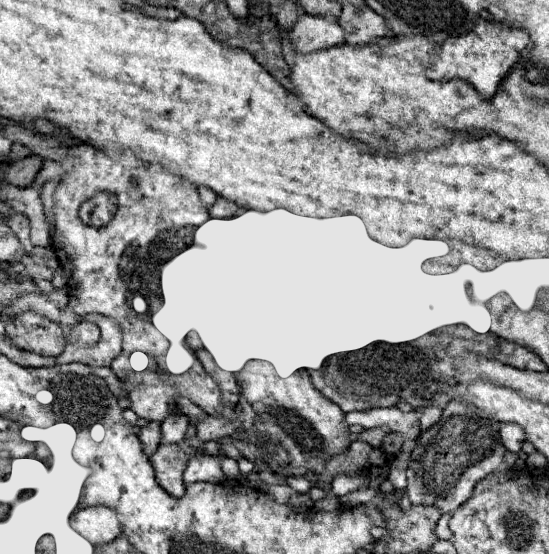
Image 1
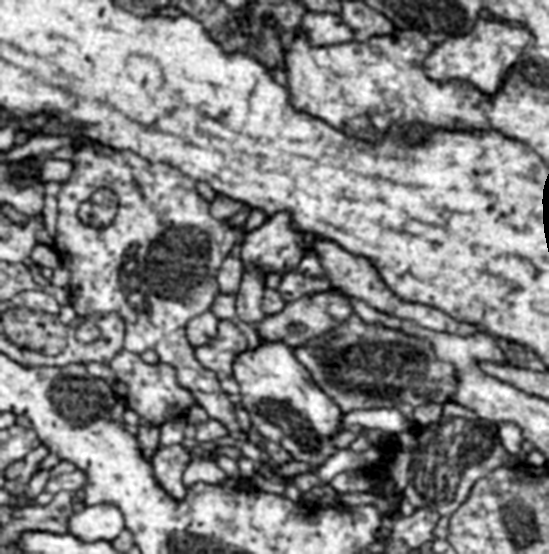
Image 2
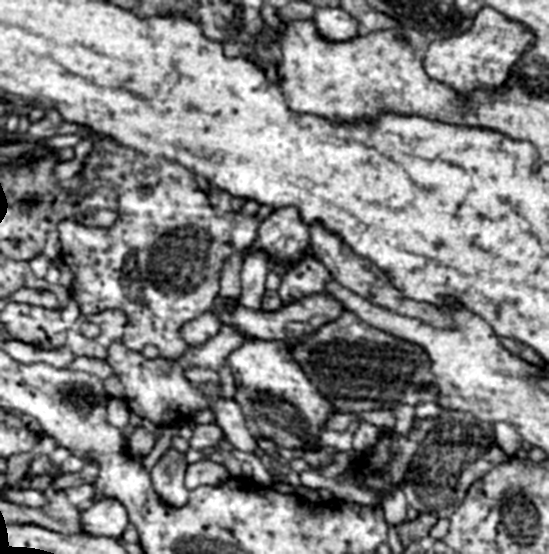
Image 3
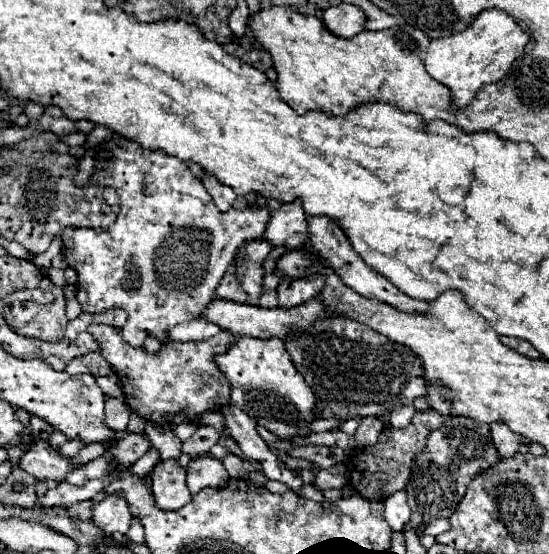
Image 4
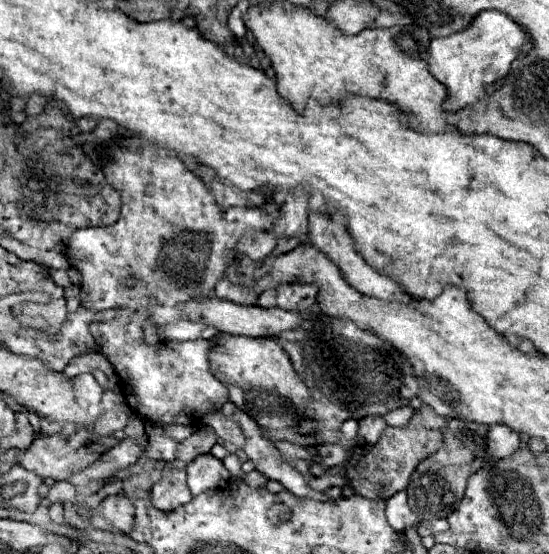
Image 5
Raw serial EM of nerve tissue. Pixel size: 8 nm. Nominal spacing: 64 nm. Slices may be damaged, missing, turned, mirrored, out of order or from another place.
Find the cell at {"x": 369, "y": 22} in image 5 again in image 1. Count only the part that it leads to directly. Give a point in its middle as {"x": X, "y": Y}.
{"x": 309, "y": 35}

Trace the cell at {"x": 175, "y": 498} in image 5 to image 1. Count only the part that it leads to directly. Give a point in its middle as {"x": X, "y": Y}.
{"x": 169, "y": 463}

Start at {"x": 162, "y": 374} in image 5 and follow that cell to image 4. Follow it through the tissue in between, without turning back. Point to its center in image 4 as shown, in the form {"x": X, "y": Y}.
{"x": 178, "y": 384}

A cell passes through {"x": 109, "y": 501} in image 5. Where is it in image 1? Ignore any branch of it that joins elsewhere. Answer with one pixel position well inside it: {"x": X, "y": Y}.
{"x": 92, "y": 528}

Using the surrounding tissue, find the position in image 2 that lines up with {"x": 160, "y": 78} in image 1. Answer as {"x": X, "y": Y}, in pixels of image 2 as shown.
{"x": 160, "y": 78}

